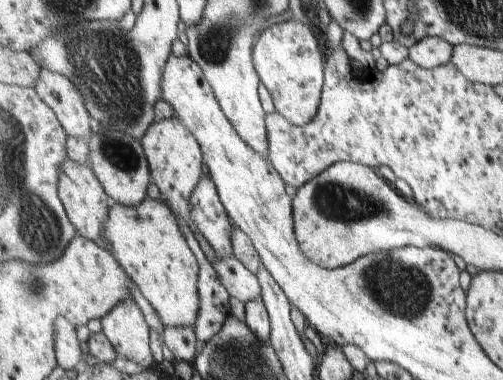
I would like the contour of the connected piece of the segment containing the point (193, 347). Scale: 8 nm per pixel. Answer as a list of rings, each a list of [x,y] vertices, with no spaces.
[[[166,327],[163,338],[176,360],[194,364],[201,347],[194,327]]]

